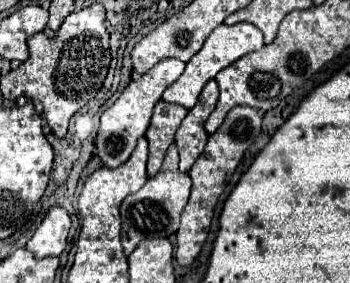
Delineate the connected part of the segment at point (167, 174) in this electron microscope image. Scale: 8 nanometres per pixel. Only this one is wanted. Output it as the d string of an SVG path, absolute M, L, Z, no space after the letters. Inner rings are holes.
M171 145L167 149L165 161L159 169L159 173L147 183L127 197L121 203L121 245L125 255L131 255L133 249L143 241L143 239L155 239L155 237L169 237L179 229L179 215L183 207L189 201L189 191L191 191L191 177L187 173L181 173L177 169L177 147Z

